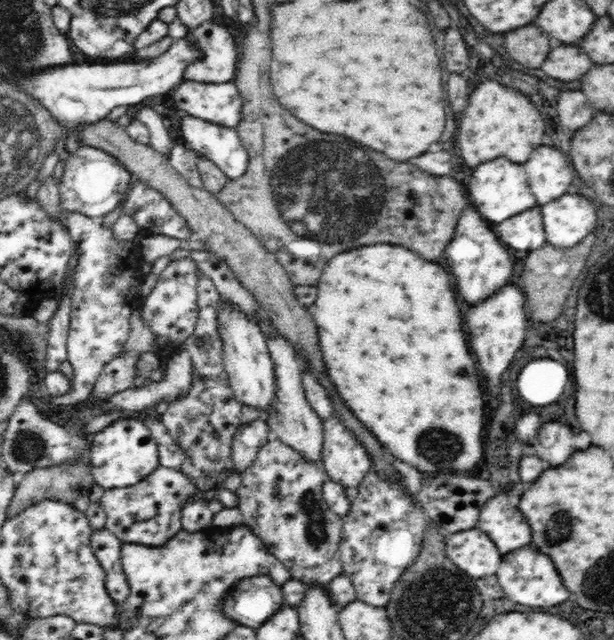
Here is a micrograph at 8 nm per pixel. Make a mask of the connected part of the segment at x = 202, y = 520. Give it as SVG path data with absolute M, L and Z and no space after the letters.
M213 492L195 493L189 497L189 503L181 511L182 529L189 533L202 532L212 529L213 515L221 509L221 503L208 503L213 498Z

